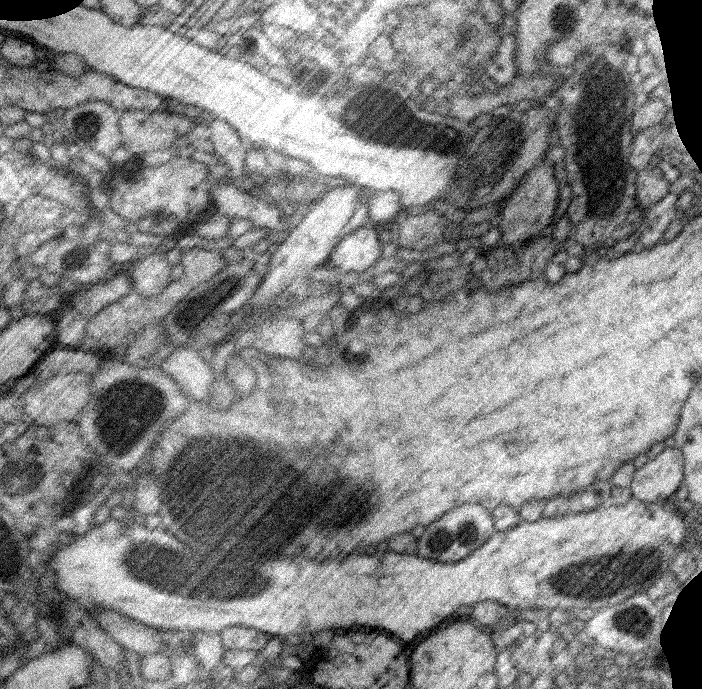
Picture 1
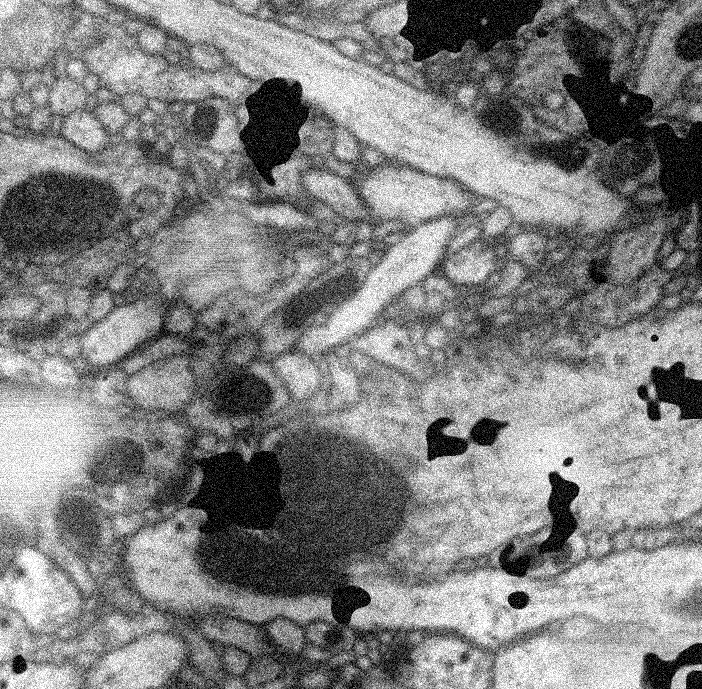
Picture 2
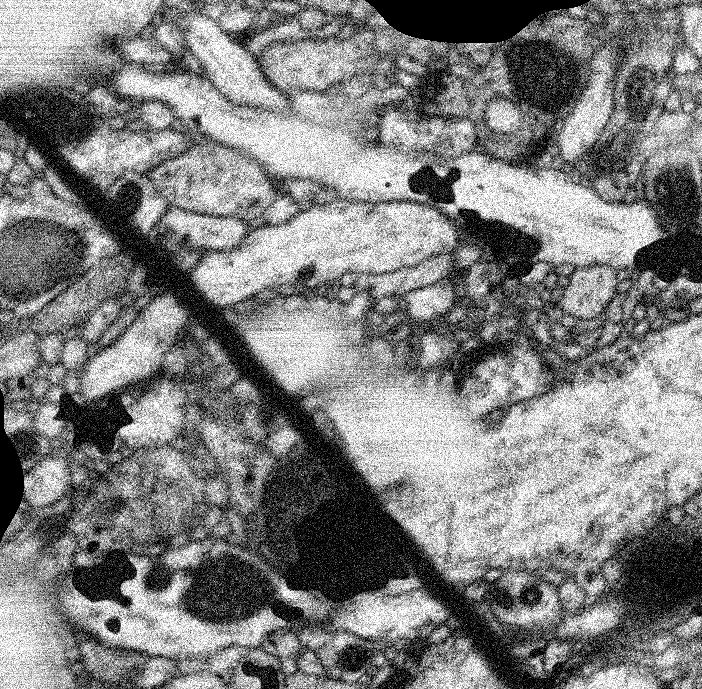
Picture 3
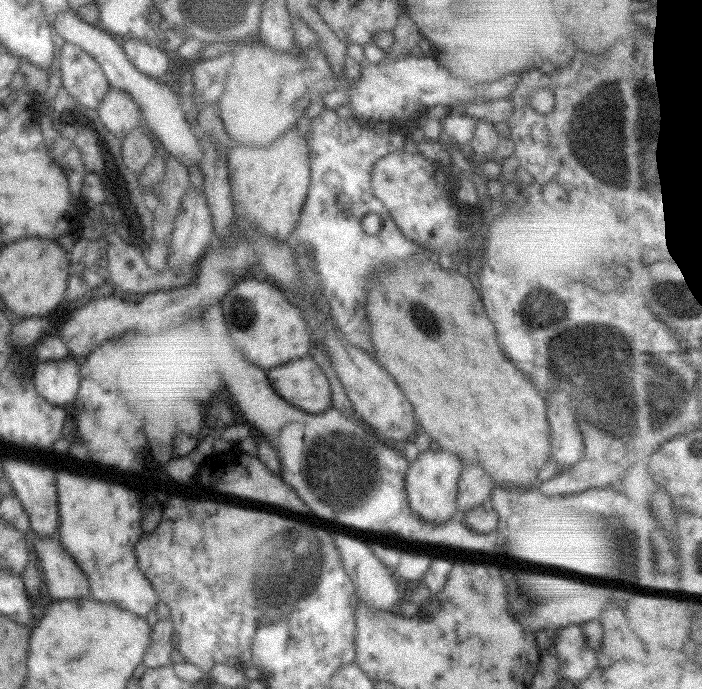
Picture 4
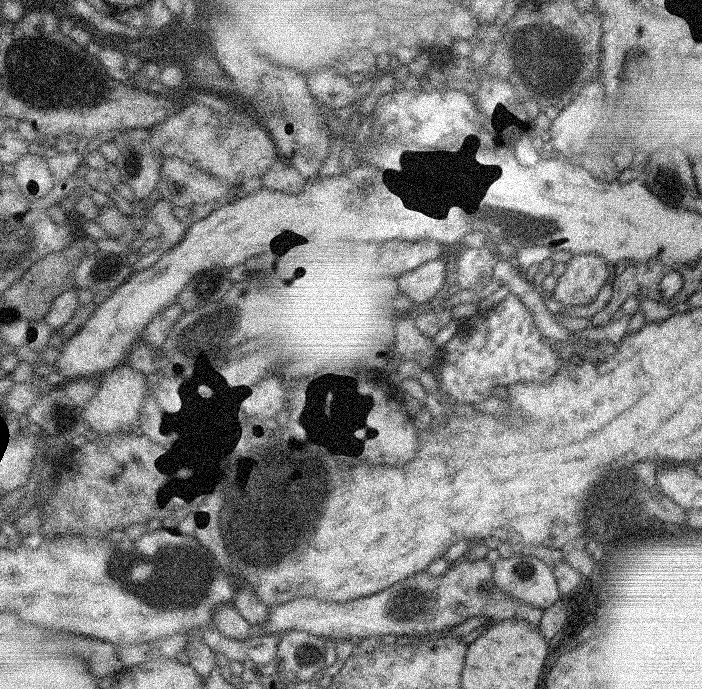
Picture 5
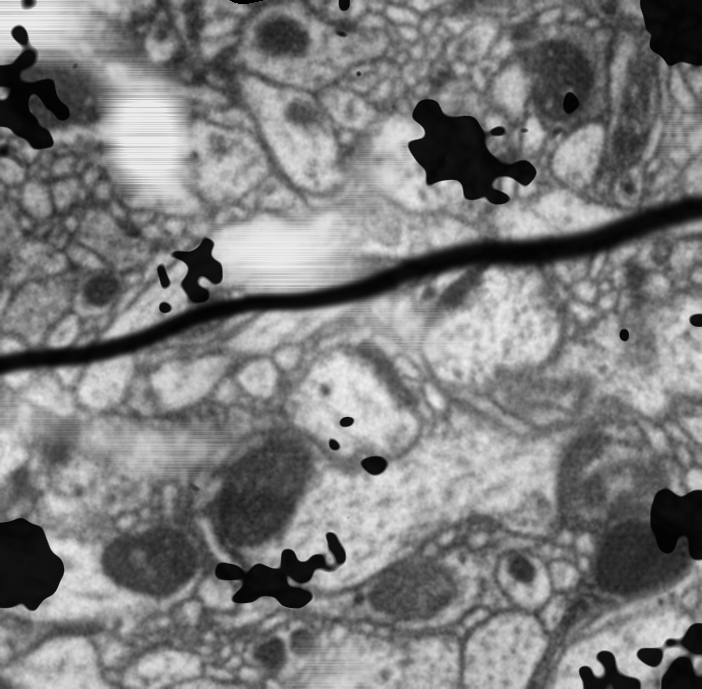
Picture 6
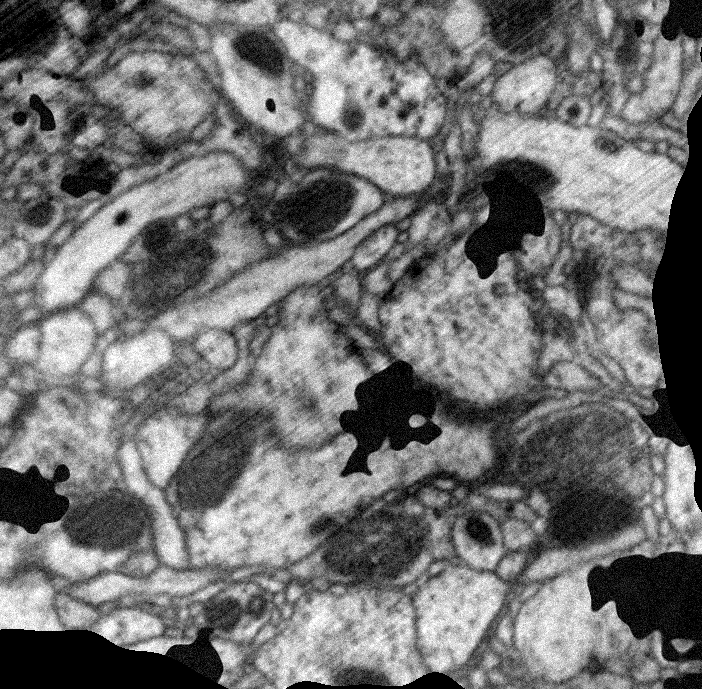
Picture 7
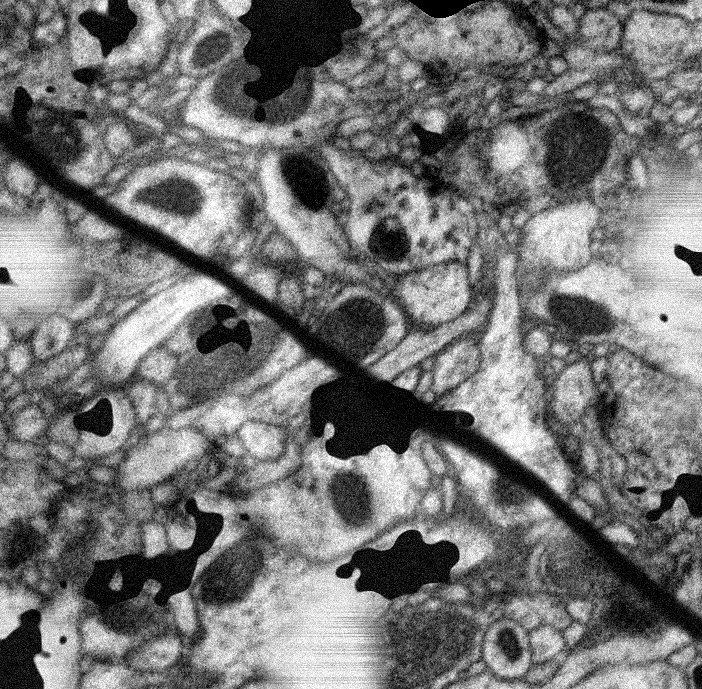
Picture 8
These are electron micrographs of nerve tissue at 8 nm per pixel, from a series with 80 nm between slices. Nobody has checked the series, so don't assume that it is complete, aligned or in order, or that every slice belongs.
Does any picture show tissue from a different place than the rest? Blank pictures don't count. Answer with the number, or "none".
4

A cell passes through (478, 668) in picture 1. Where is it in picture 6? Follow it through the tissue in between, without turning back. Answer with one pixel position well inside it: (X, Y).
(500, 658)

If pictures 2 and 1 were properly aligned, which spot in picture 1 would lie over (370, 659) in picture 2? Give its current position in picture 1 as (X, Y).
(284, 656)

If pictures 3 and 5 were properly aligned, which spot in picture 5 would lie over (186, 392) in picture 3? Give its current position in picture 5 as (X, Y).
(150, 383)

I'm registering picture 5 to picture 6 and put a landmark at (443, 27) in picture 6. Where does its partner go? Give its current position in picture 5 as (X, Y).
(439, 10)

